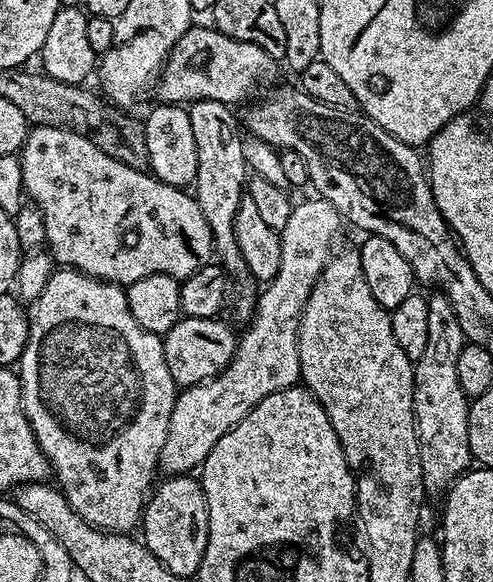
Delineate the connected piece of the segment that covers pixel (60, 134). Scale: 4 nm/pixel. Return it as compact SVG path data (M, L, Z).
M38 124L30 127L25 144L22 145L19 151L19 159L26 197L32 201L37 211L41 213L41 221L45 223L45 244L47 245L47 251L58 265L74 268L76 272L94 276L96 280L106 280L112 284L128 286L139 282L139 278L147 278L151 274L167 274L180 282L186 280L191 274L198 272L198 270L214 259L215 253L213 251L211 226L207 226L207 218L203 216L203 210L199 210L196 195L189 193L188 196L188 191L185 188L171 186L167 182L158 180L156 176L148 171L140 172L131 166L123 166L123 162L103 154L103 150L99 150L99 146L95 146L95 142L91 142L88 136L75 134L66 128Z

